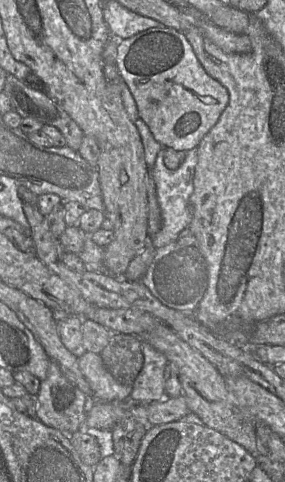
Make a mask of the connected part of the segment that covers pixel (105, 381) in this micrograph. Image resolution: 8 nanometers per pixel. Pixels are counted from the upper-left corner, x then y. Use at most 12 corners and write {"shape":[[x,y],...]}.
{"shape":[[100,354],[78,363],[96,400],[122,402],[133,386],[118,383]]}

